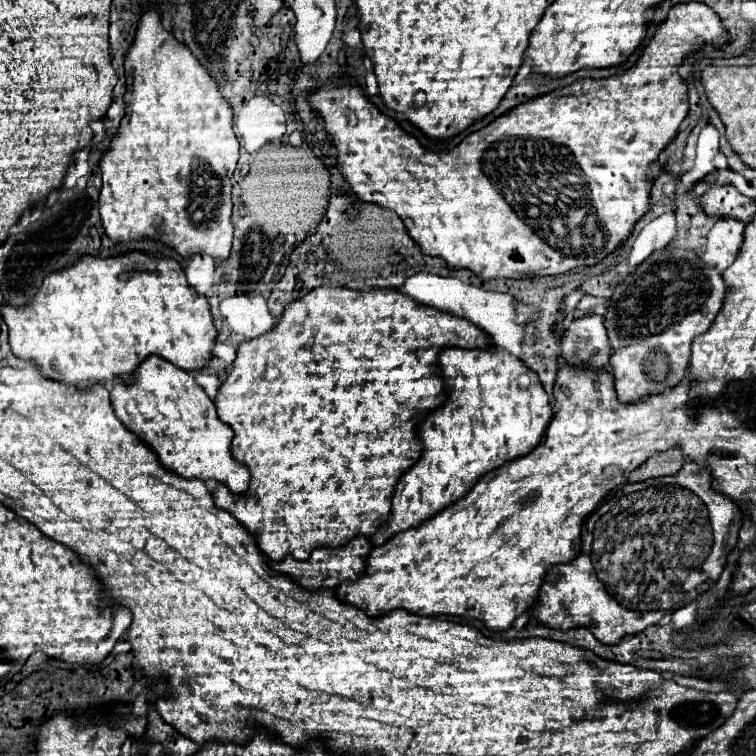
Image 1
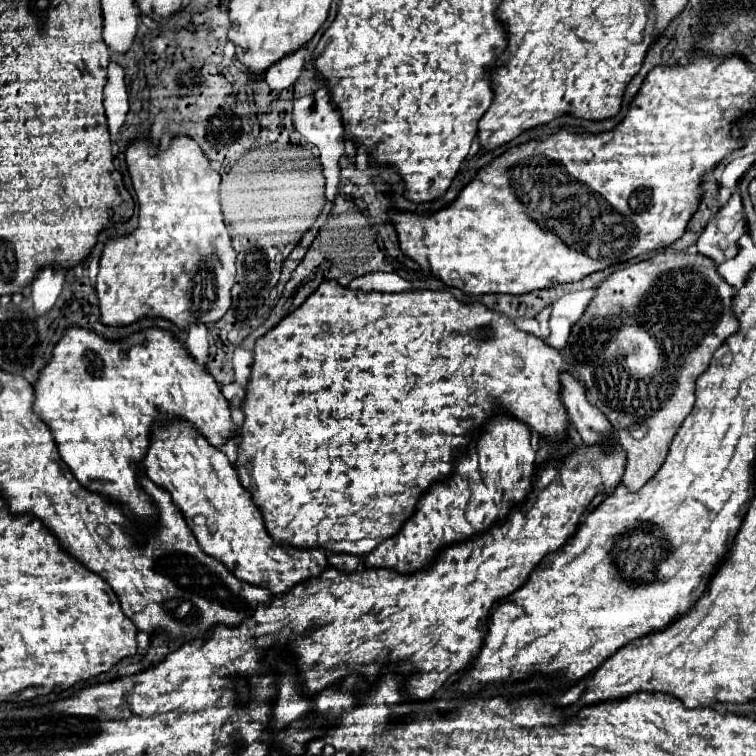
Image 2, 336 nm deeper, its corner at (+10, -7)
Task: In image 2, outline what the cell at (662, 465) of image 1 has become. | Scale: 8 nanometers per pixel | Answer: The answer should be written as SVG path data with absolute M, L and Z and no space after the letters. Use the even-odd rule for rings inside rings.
M659 253L647 261L629 265L625 269L617 269L613 271L605 281L599 283L591 303L587 305L585 313L581 315L581 319L575 323L575 327L571 329L569 341L563 349L563 357L565 361L575 367L575 371L583 377L585 387L587 387L587 397L589 403L593 399L593 405L611 421L611 425L615 427L615 439L619 441L619 445L625 449L627 453L627 465L625 465L625 475L623 475L623 485L629 491L639 491L663 465L669 445L677 433L677 429L681 427L681 423L685 421L685 417L691 413L693 403L695 403L695 381L697 377L709 367L713 353L717 351L717 347L721 347L725 343L725 339L729 335L733 335L739 329L739 321L733 315L733 297L735 297L735 289L717 273L717 263L711 261L709 257L703 255L689 255L689 253Z

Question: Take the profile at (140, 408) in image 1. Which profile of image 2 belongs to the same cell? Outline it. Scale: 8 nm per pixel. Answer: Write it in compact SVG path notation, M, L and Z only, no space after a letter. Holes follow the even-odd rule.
M173 421L171 425L165 423L165 425L153 429L151 445L143 459L143 467L145 467L147 477L155 485L159 485L171 493L173 503L181 509L181 513L183 513L187 525L191 527L193 535L197 537L201 549L207 555L211 555L213 559L221 561L237 579L263 587L263 589L269 589L271 595L281 595L281 593L287 593L293 585L297 585L305 579L317 577L321 571L327 569L325 549L293 549L291 545L277 543L269 537L261 511L253 505L249 491L245 491L243 485L239 483L235 467L229 463L229 459L225 457L223 451L209 445L207 439L201 433L197 433L197 429L193 429L187 421Z

